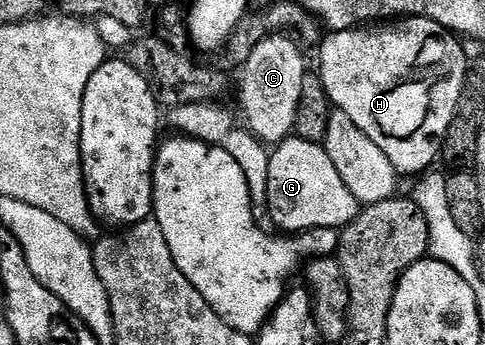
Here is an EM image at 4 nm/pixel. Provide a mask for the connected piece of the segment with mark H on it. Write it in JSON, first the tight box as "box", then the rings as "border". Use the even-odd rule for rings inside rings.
{"box":[316,17,468,177],"border":[[[402,17],[385,25],[363,25],[353,31],[330,31],[316,51],[316,74],[321,77],[331,104],[348,113],[352,125],[392,161],[399,176],[418,177],[435,166],[448,125],[452,125],[452,117],[458,112],[468,66],[462,43],[463,40],[444,25],[417,17]]]}

